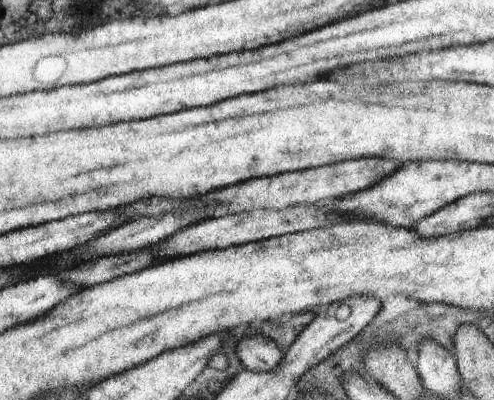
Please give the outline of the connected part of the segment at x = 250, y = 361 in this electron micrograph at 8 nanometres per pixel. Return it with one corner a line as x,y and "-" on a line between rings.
256,333
238,342
236,356
244,365
244,370
264,373
282,364
284,352
270,338

